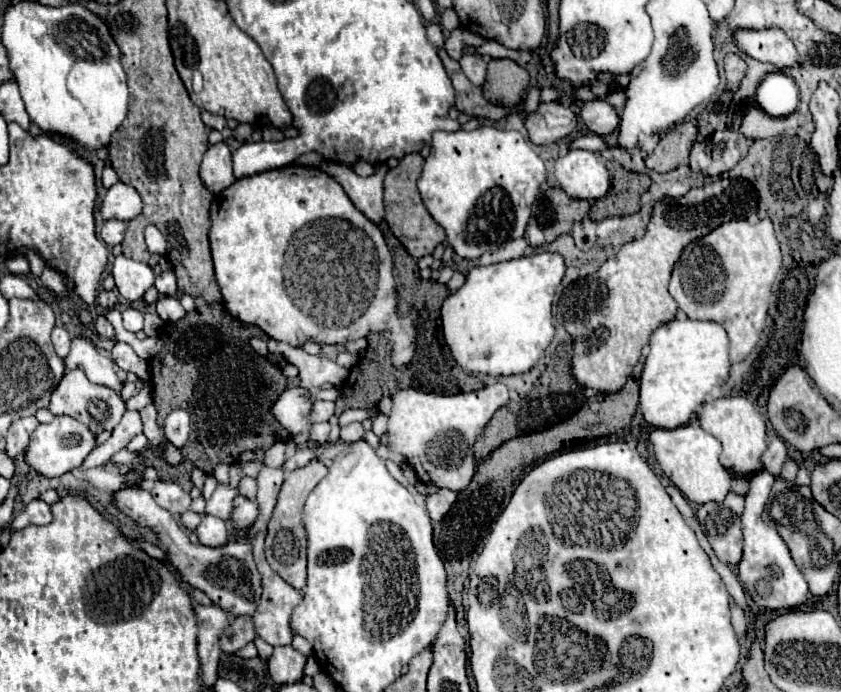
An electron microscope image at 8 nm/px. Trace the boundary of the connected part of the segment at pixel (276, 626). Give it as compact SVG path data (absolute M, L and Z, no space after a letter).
M260 532L256 538L254 538L254 560L256 560L256 566L262 574L262 586L264 586L264 592L262 592L262 600L260 600L260 606L254 614L254 628L256 632L270 644L270 646L290 646L296 632L294 628L290 626L290 618L292 618L292 612L294 608L300 604L302 600L302 594L292 588L288 582L284 582L272 568L270 564L266 562L264 558L264 532Z

